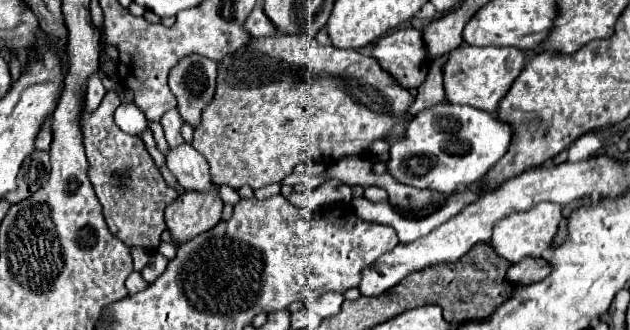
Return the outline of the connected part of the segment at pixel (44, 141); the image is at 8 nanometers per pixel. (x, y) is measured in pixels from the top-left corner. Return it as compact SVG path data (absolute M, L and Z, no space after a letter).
M47 119L47 121L45 121L45 125L41 127L39 135L37 135L35 147L37 147L37 149L41 149L41 151L49 151L49 147L51 147L51 139L53 139L51 135L53 135L53 131L51 131L51 119Z

